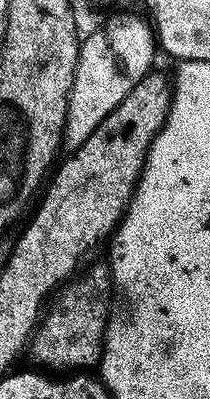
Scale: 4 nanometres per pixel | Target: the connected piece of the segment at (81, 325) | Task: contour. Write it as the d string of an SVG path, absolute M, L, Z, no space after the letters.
M106 266L95 267L85 275L64 286L54 296L45 318L40 322L39 330L29 344L29 355L40 363L40 368L48 372L87 373L92 370L90 367L100 366L105 336L109 331L107 310L111 307L113 276Z

